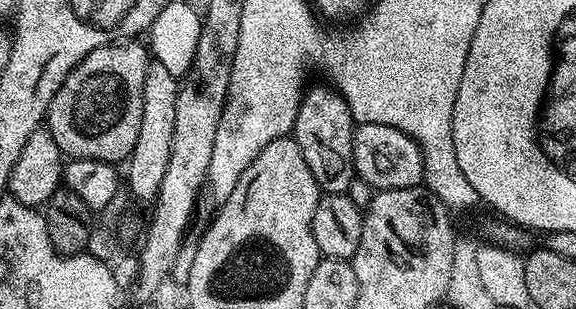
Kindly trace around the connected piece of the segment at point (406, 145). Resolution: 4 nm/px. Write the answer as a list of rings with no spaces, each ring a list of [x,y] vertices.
[[[382,122],[356,124],[352,129],[352,149],[352,167],[356,169],[357,177],[374,190],[414,188],[424,179],[423,150],[414,138],[402,134],[402,130],[394,130],[394,126],[382,126]]]

